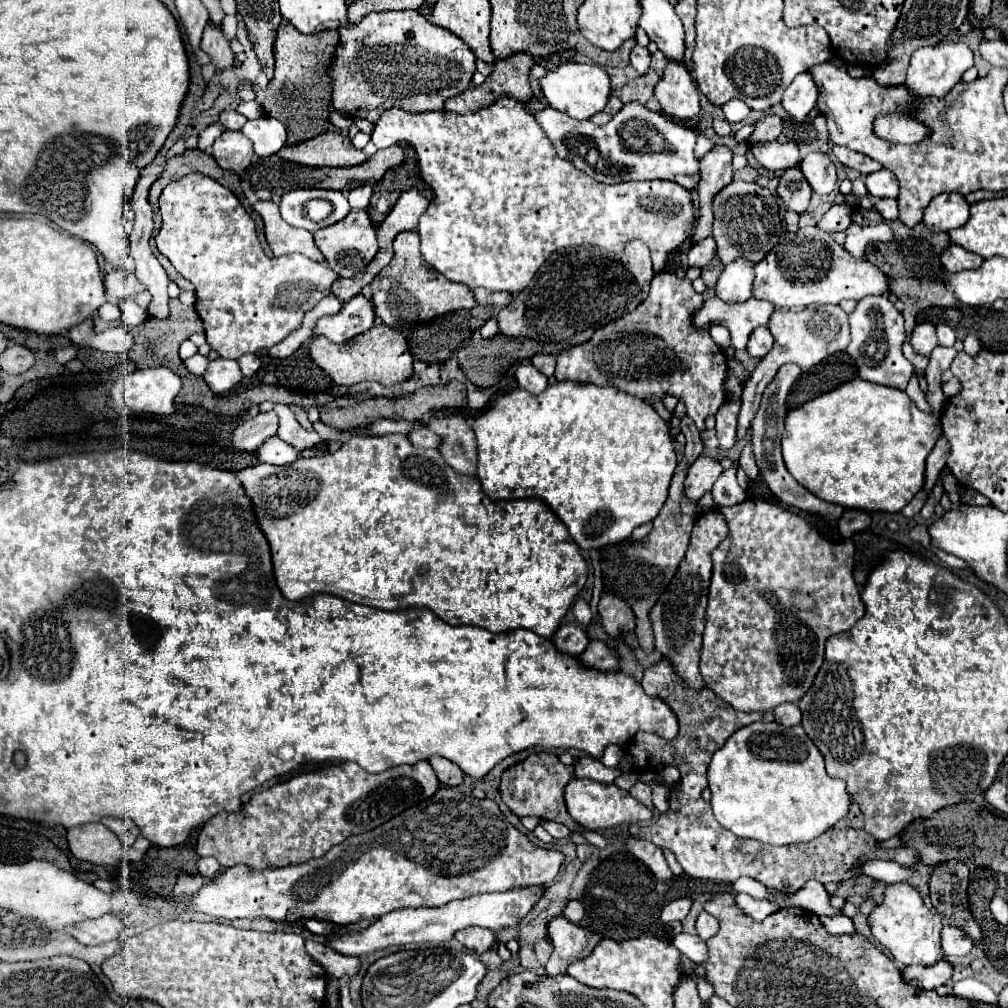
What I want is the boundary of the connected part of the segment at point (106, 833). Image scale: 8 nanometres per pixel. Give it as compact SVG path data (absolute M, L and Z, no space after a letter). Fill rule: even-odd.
M88 823L68 829L68 845L74 857L94 865L116 865L125 847L102 823Z

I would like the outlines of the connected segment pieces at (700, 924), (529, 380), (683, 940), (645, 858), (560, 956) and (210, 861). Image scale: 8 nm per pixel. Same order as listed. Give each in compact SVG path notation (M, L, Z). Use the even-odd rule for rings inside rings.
M702 913L702 915L698 917L698 921L696 921L696 933L698 933L704 941L708 941L710 937L714 937L714 935L718 933L718 929L720 929L720 925L718 925L716 917L712 917L710 913Z
M522 361L516 369L516 381L522 389L530 393L542 393L548 385L548 377L542 375L530 361Z
M678 933L672 943L674 943L674 947L676 947L682 955L686 955L688 959L692 959L696 965L706 959L706 957L704 957L704 955L706 955L706 945L704 945L704 941L702 941L698 935Z
M634 837L628 839L628 847L630 847L630 851L634 853L634 857L638 857L646 867L650 867L650 871L652 871L658 879L662 879L662 881L672 879L673 873L670 867L668 867L668 863L666 863L660 847L656 847L654 843L648 843L648 841L634 839Z
M554 917L548 923L548 937L554 947L552 957L546 963L548 977L564 975L570 963L586 959L602 939L598 933L592 935L588 929L582 929L564 917Z
M206 857L206 859L200 859L200 861L198 861L198 871L200 871L200 875L204 875L204 877L208 877L208 879L214 879L222 869L224 869L224 867L222 867L214 857Z

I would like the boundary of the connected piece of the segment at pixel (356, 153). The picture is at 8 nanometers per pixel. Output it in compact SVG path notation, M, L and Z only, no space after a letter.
M326 131L308 141L286 145L278 155L286 161L310 167L354 167L368 161L366 153L356 149L350 139L338 131Z

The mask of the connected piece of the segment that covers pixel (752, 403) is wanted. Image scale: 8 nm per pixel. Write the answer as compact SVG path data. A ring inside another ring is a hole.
M822 305L822 307L808 307L802 311L786 311L786 309L776 309L770 317L768 323L770 333L774 335L774 347L772 351L762 357L760 365L754 369L752 379L746 381L744 391L742 391L742 409L740 409L740 419L738 419L738 439L746 435L746 429L750 427L750 421L754 419L762 393L770 379L776 375L776 371L786 365L794 363L802 369L810 369L816 363L820 363L824 357L844 351L850 343L850 331L848 331L848 315L842 311L838 305Z

